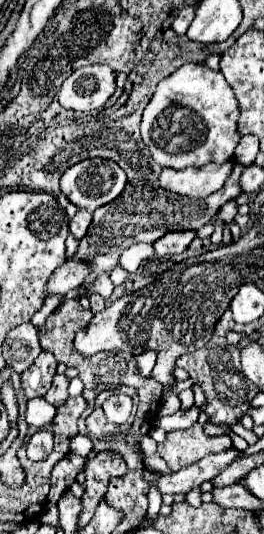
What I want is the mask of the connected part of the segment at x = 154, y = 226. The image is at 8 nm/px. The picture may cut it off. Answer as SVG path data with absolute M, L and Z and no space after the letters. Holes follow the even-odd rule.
M234 161L234 169L232 169L230 177L226 179L224 187L220 191L208 195L206 199L188 199L188 197L180 197L176 193L168 193L166 189L156 189L150 185L134 187L128 183L128 189L124 189L124 193L120 197L116 197L116 201L112 201L112 205L104 205L94 211L94 219L88 227L88 233L80 239L76 257L84 259L90 265L90 275L78 289L88 289L90 285L94 285L94 281L102 273L110 275L112 269L118 267L120 255L132 243L138 243L138 241L154 243L156 239L160 239L164 233L168 233L172 229L174 231L200 229L202 225L212 221L224 203L228 203L230 199L236 199L240 195L240 175L244 169L246 167L242 163ZM148 219L162 219L162 221L148 221Z

